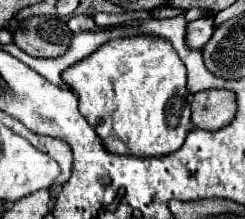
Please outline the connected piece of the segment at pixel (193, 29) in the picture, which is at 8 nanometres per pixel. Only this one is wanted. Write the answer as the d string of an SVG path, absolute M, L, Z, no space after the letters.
M201 18L201 20L193 20L187 24L187 44L191 48L203 48L207 44L207 40L213 34L213 18Z

